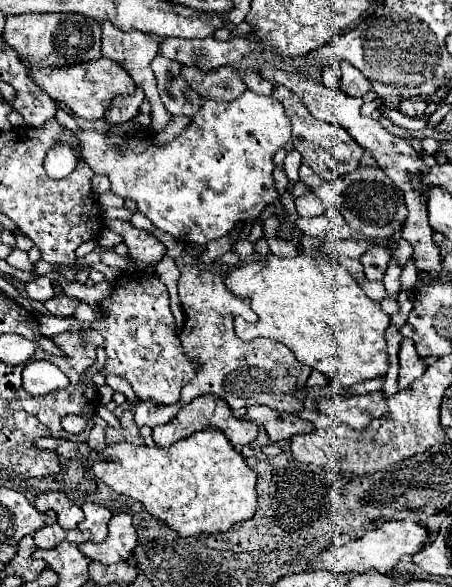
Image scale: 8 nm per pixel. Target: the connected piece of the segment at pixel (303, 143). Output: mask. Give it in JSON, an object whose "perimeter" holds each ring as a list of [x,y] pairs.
{"perimeter":[[[276,86],[272,96],[276,100],[280,100],[286,116],[292,122],[292,144],[294,144],[294,150],[298,150],[302,154],[302,164],[310,166],[322,180],[334,180],[336,176],[354,172],[360,166],[360,158],[362,158],[364,150],[358,144],[354,144],[354,138],[346,130],[342,130],[340,126],[328,124],[328,122],[316,120],[306,110],[306,106],[300,102],[300,98],[294,96],[292,92],[286,92],[284,86]]]}

